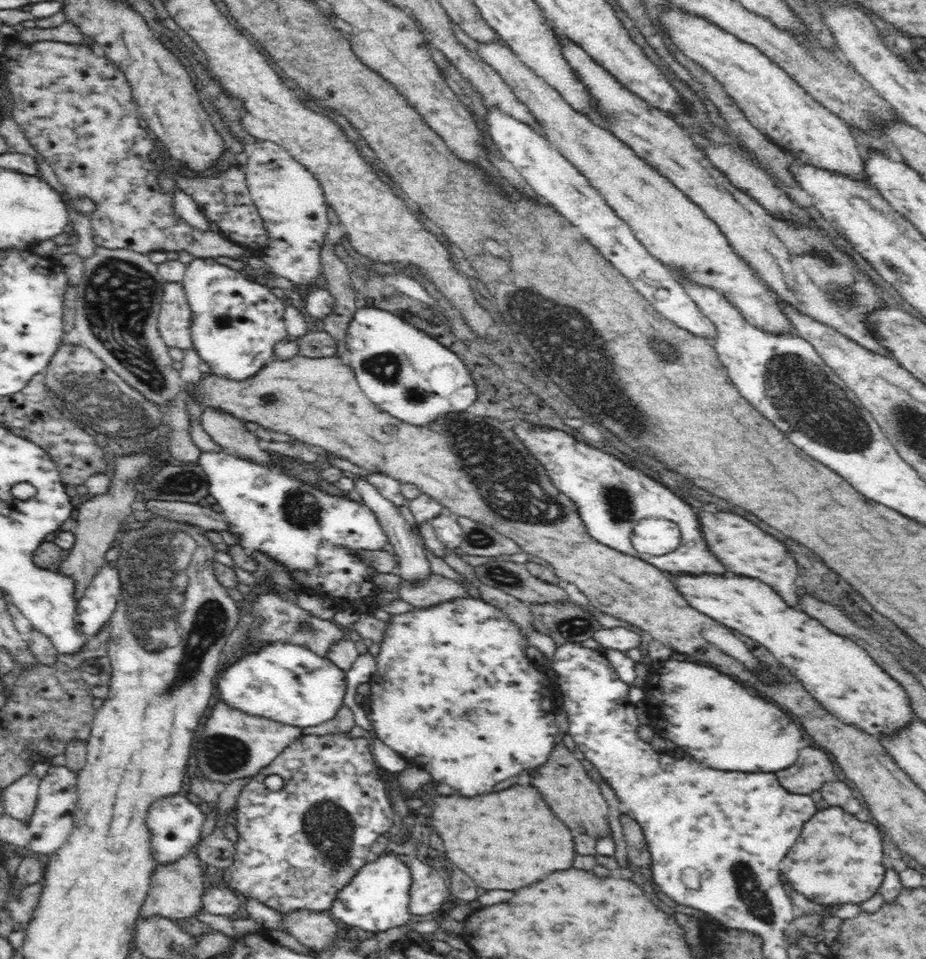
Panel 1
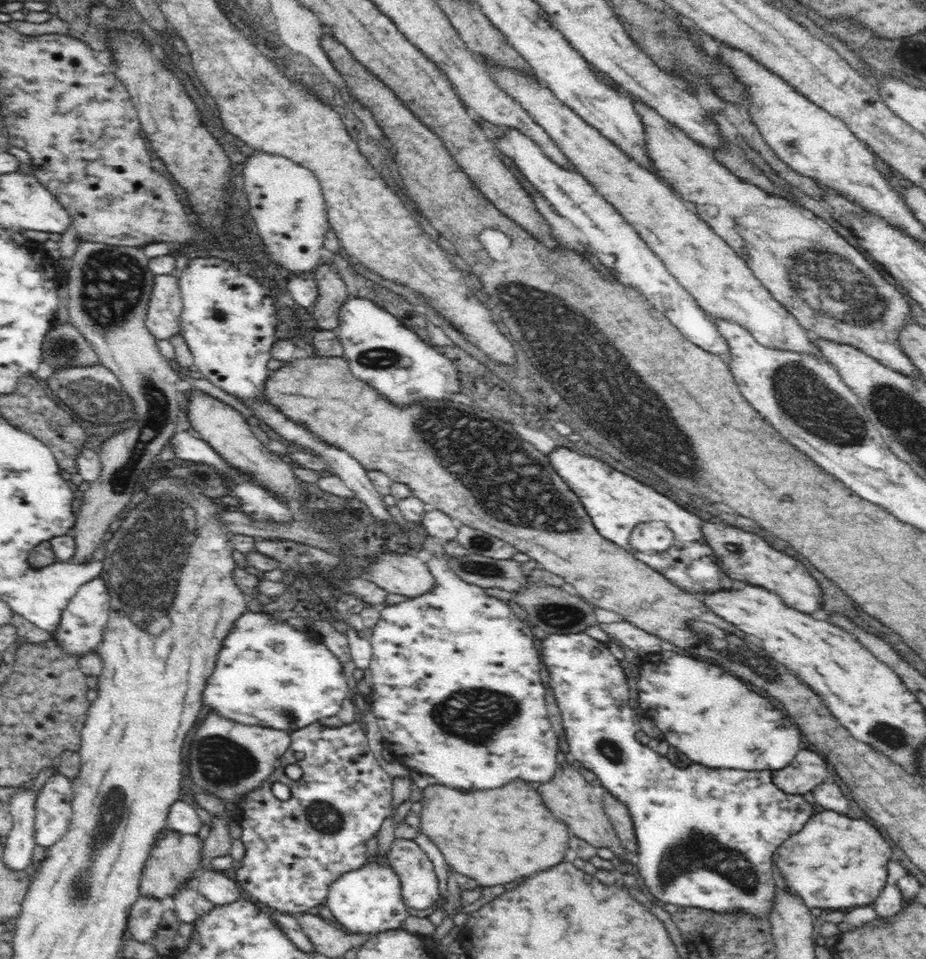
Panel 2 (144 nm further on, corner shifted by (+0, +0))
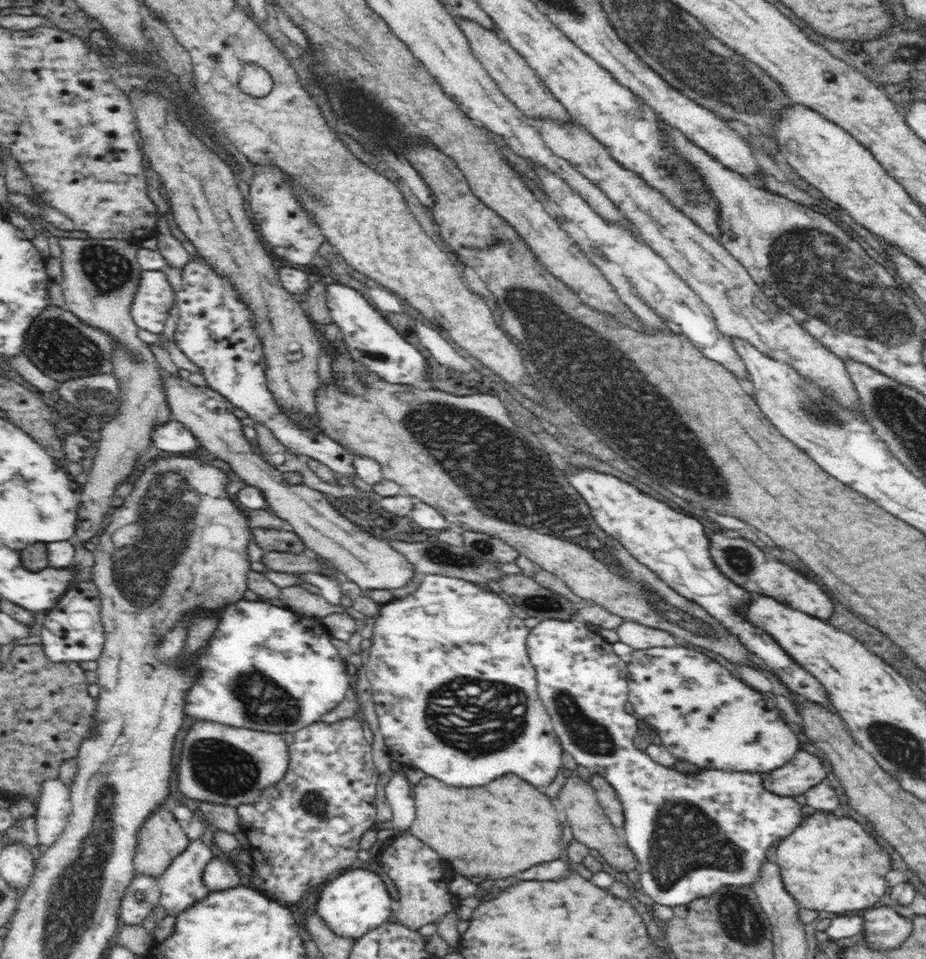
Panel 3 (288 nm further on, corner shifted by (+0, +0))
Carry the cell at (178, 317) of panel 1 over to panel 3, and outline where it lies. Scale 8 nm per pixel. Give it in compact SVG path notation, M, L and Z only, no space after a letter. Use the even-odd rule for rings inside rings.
M144 270L130 304L130 314L136 328L154 334L164 332L170 318L172 300L176 300L176 296L166 280L166 270Z

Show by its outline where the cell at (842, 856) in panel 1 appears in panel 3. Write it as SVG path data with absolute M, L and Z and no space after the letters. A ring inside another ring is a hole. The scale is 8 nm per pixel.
M832 814L806 816L806 820L778 844L776 852L782 884L800 908L820 914L864 912L888 890L884 876L890 870L888 854L850 818L834 818Z

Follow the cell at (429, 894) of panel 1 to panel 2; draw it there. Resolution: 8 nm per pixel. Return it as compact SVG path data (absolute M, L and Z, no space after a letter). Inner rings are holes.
M394 840L386 860L394 864L394 872L400 876L402 900L406 906L426 910L442 898L432 860L414 840Z

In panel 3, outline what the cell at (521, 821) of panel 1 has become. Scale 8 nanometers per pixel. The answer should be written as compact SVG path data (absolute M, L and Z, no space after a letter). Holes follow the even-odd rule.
M424 776L414 788L414 808L416 818L412 826L408 828L410 834L426 842L430 848L434 848L444 862L448 862L454 868L454 874L462 876L484 876L492 878L492 872L498 872L498 876L512 876L518 872L524 872L540 862L548 862L554 858L560 858L562 852L562 812L554 812L554 802L550 796L544 796L518 776L502 776L502 780L496 780L496 784L490 784L490 788L478 788L478 792L458 792L458 788L450 788L448 784L442 784L440 780L434 780L432 776Z

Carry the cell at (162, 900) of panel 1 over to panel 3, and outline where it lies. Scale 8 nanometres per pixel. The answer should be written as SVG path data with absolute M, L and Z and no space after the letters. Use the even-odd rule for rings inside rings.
M166 800L146 824L142 824L142 832L138 834L138 852L134 856L134 868L138 874L158 878L166 868L170 868L172 860L186 850L190 844L186 832L178 824L172 814L172 806Z

